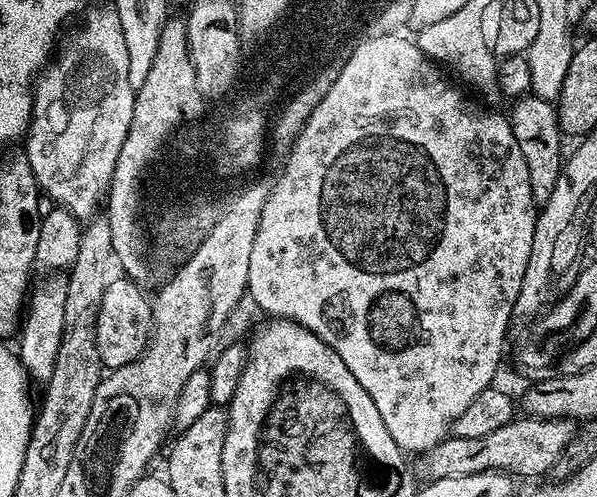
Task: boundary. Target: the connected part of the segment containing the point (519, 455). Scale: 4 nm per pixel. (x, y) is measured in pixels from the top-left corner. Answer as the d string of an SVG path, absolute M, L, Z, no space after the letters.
M518 416L503 427L496 428L494 432L476 439L447 436L436 448L421 455L423 479L472 476L485 470L509 472L519 479L538 478L541 474L546 476L549 475L552 464L558 462L568 440L572 440L575 429L575 423L564 418Z

